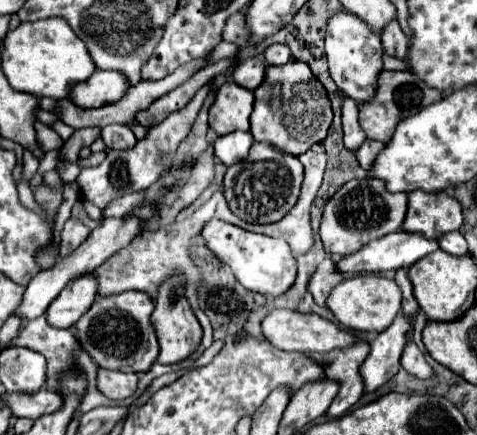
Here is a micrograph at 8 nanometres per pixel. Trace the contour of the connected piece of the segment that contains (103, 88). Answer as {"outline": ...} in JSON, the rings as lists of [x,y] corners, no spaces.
{"outline":[[[95,71],[87,81],[71,85],[69,99],[77,107],[101,107],[107,103],[113,103],[123,97],[123,93],[129,89],[127,77],[119,71]]]}

